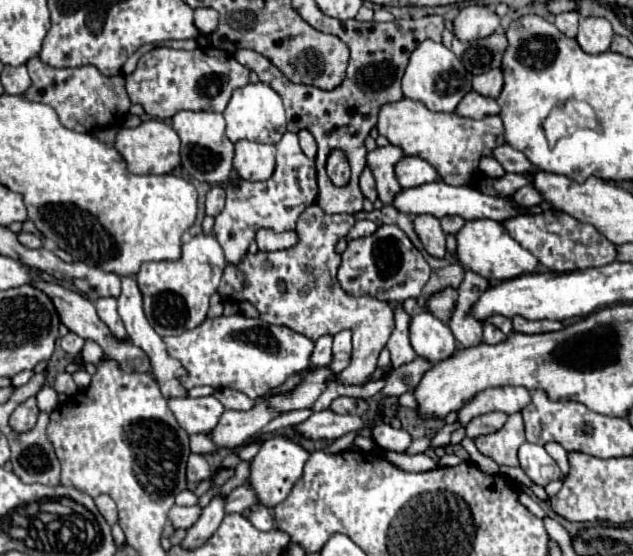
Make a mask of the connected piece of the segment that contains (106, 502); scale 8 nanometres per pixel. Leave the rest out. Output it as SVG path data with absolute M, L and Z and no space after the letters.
M102 494L102 496L94 498L94 502L96 502L98 512L106 518L106 522L110 522L110 526L114 526L114 524L118 522L118 512L116 512L116 504L114 504L114 500L112 500L110 496Z

